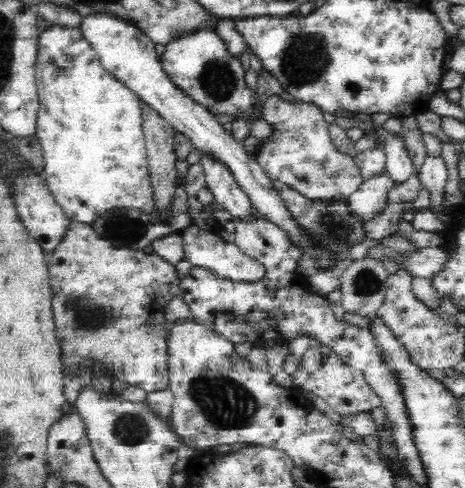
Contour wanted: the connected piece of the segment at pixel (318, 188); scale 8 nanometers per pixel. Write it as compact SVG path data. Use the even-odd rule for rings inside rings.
M280 94L270 95L264 103L262 119L266 120L273 132L266 141L261 142L261 153L256 157L256 162L271 180L285 183L313 200L348 200L349 195L360 187L363 179L359 167L352 155L342 155L334 148L329 137L329 125L324 121L323 111L317 105L304 103L302 100L300 103L288 103Z

